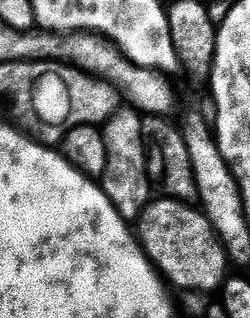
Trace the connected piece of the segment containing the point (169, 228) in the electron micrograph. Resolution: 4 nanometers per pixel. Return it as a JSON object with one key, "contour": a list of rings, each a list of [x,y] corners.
{"contour":[[[160,197],[157,203],[149,202],[135,220],[134,234],[148,256],[148,262],[173,288],[216,293],[221,290],[224,280],[229,278],[228,252],[217,239],[216,231],[203,210],[195,206],[167,197]]]}

